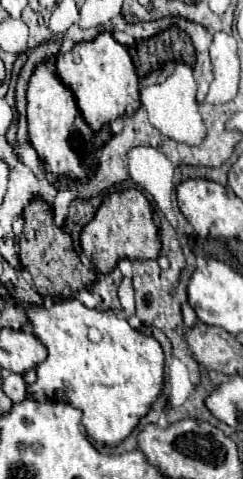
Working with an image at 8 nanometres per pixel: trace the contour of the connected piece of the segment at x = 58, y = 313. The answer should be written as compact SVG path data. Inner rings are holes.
M63 298L49 306L29 304L25 314L35 338L47 350L47 358L37 364L37 382L29 386L29 394L43 402L51 392L61 390L69 404L83 412L83 426L93 440L115 446L127 438L161 392L163 350L159 342L133 330L111 310L85 308L77 298ZM91 328L99 330L99 342L89 338Z

